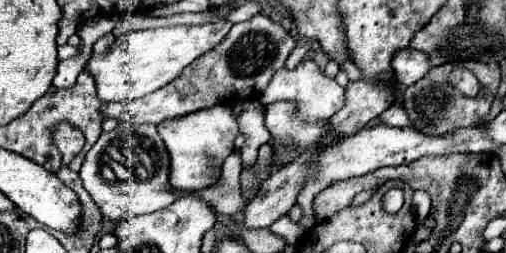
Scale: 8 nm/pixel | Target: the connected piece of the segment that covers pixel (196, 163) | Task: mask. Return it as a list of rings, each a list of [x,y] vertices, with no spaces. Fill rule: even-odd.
[[[213,105],[179,119],[167,119],[159,123],[157,129],[171,155],[171,185],[175,189],[189,191],[197,191],[215,183],[215,179],[209,177],[211,163],[223,165],[227,155],[233,153],[233,141],[239,135],[237,119],[227,105]]]

